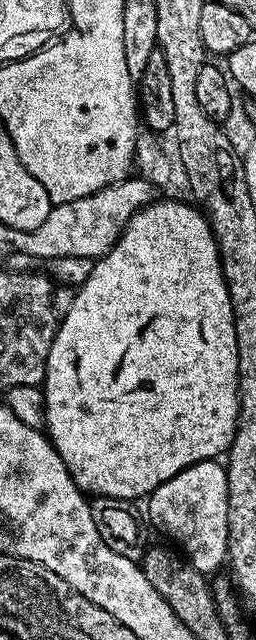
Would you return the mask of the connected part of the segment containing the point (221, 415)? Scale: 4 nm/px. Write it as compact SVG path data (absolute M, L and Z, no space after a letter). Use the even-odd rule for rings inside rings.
M160 198L134 213L124 227L120 241L92 264L92 273L75 289L74 304L64 319L59 321L56 337L52 339L42 385L44 428L73 482L85 494L133 502L139 501L139 496L147 498L156 487L174 478L180 471L204 460L215 460L227 453L236 433L240 409L238 342L234 334L234 314L230 310L230 294L226 290L220 251L212 227L208 225L208 217L199 207L188 204L183 204L180 200Z

